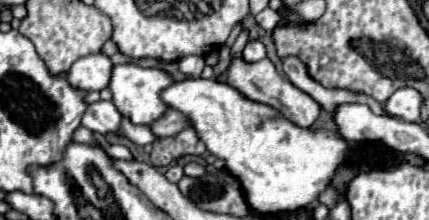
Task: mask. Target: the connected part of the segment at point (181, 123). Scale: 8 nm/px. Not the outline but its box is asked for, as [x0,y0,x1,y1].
[150,109,190,137]

